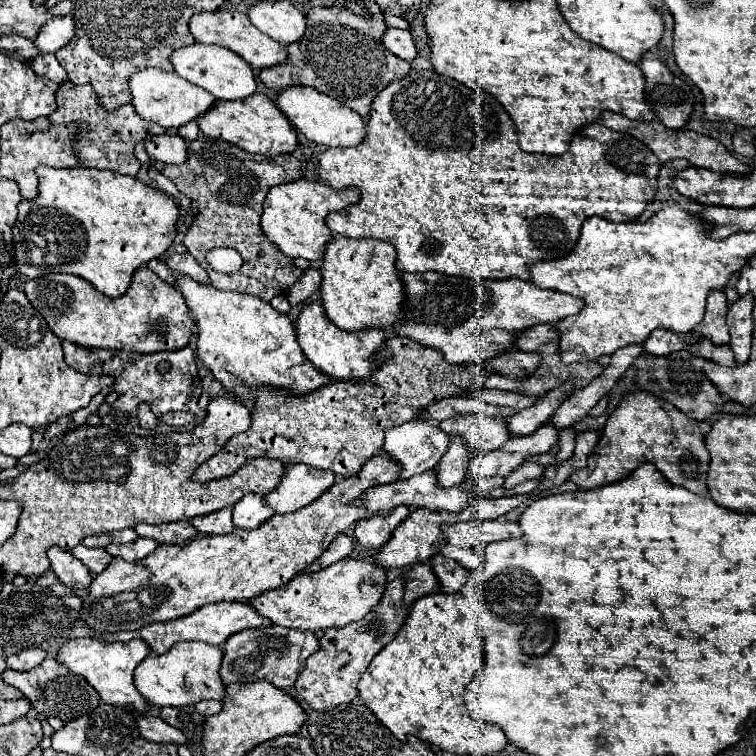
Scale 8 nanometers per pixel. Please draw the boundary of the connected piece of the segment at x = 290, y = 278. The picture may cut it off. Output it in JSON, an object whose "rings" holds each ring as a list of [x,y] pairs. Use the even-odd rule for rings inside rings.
{"rings":[[[200,135],[194,143],[188,143],[188,161],[184,161],[184,165],[166,165],[160,173],[172,179],[182,195],[198,203],[198,213],[184,235],[184,245],[186,251],[206,269],[210,283],[216,289],[248,293],[260,297],[262,301],[270,301],[274,295],[286,295],[300,279],[302,269],[294,267],[292,259],[282,255],[260,229],[262,203],[268,189],[302,177],[300,161],[294,155],[250,155],[232,143]],[[212,247],[234,247],[244,259],[240,271],[224,275],[208,267],[204,255]]]}

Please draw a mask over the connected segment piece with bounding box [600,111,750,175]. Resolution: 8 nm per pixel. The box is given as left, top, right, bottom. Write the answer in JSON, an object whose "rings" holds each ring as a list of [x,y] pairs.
{"rings":[[[604,111],[602,117],[600,117],[600,123],[606,125],[608,129],[614,129],[614,131],[622,131],[622,133],[628,133],[636,139],[640,139],[644,145],[650,147],[650,151],[662,161],[672,161],[672,159],[686,159],[690,161],[690,165],[696,165],[696,167],[706,167],[710,171],[718,171],[718,173],[728,173],[728,175],[744,175],[750,171],[748,165],[744,165],[742,161],[738,161],[720,141],[716,139],[710,139],[706,135],[700,135],[700,133],[694,133],[694,131],[684,131],[684,129],[668,129],[664,127],[660,121],[632,121],[624,115],[618,115],[618,113],[612,113],[612,111]]]}

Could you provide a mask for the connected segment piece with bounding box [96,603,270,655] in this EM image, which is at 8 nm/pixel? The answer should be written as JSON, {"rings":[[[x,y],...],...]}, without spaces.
{"rings":[[[214,603],[214,605],[204,605],[202,609],[196,609],[190,613],[190,617],[178,617],[174,621],[164,621],[164,623],[152,623],[142,627],[140,631],[118,631],[118,633],[96,633],[100,641],[128,641],[134,637],[140,637],[142,641],[148,643],[150,651],[156,655],[166,653],[174,643],[178,641],[204,641],[210,645],[222,645],[226,637],[232,633],[250,629],[250,627],[268,627],[270,619],[258,615],[248,603]]]}

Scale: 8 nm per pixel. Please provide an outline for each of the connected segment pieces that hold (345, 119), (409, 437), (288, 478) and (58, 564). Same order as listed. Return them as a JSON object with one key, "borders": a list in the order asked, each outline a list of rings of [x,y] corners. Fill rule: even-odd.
{"borders":[[[[292,85],[290,89],[278,91],[276,105],[296,131],[324,147],[354,147],[364,139],[364,119],[358,113],[342,105],[338,99],[326,97],[324,93],[318,93],[310,87]]],[[[414,419],[408,423],[402,423],[398,427],[392,427],[386,431],[386,441],[384,441],[384,451],[396,459],[398,463],[402,463],[402,473],[400,479],[424,473],[432,467],[438,465],[438,461],[442,459],[442,453],[446,453],[446,445],[448,445],[448,437],[446,433],[442,433],[442,429],[438,429],[438,425],[430,419]]],[[[286,465],[280,483],[266,495],[276,513],[292,513],[318,499],[334,483],[334,473],[306,465]]],[[[50,547],[48,549],[48,559],[52,565],[52,571],[60,577],[60,581],[72,589],[88,589],[92,583],[90,571],[78,561],[70,551]]]]}

